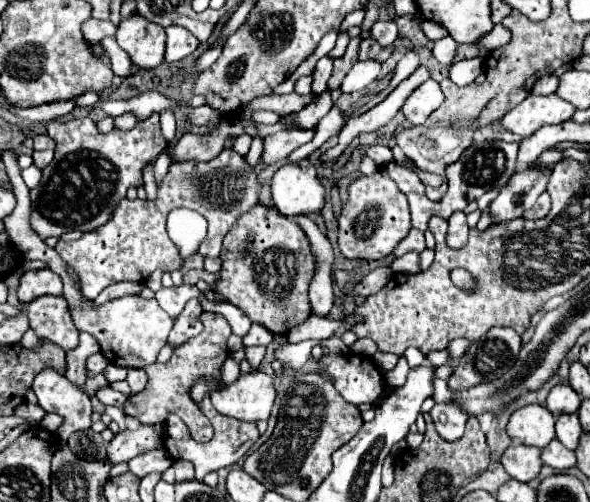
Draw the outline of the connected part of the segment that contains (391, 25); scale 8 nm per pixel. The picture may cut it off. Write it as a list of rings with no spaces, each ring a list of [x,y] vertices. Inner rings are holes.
[[[395,20],[377,21],[371,28],[372,38],[381,46],[392,44],[398,37],[398,25]]]

